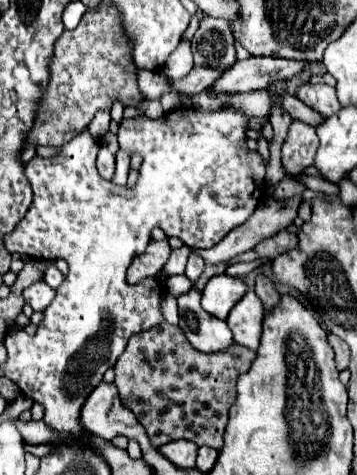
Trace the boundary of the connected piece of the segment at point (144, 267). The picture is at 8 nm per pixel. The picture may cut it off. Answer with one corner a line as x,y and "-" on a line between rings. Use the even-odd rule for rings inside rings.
150,241
146,251
142,255
138,255
132,261
132,265
128,267
126,281
130,285
134,285
146,277
156,277
162,271
162,267
166,265
168,257
170,257
168,241

